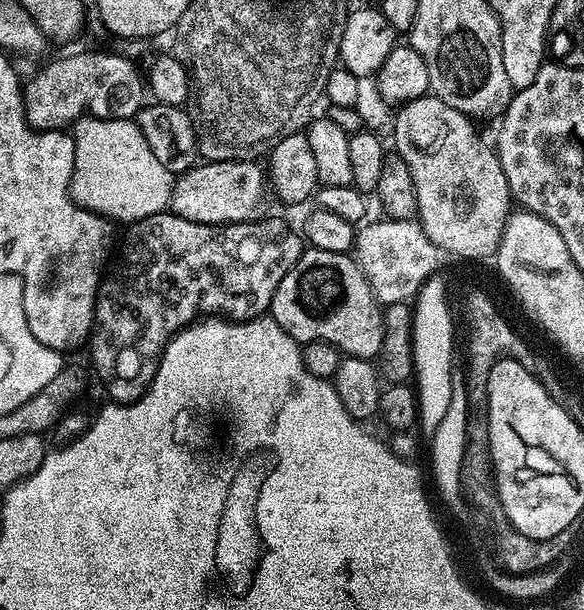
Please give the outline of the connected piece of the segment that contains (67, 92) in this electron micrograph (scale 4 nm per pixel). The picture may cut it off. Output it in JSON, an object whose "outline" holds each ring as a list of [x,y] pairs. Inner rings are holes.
{"outline":[[[86,51],[83,55],[70,55],[67,59],[58,59],[46,68],[35,70],[29,76],[24,87],[26,101],[26,119],[37,131],[56,131],[77,124],[85,115],[94,115],[98,119],[133,120],[142,110],[148,99],[148,87],[144,75],[130,59],[122,55],[113,55],[110,51]]]}

